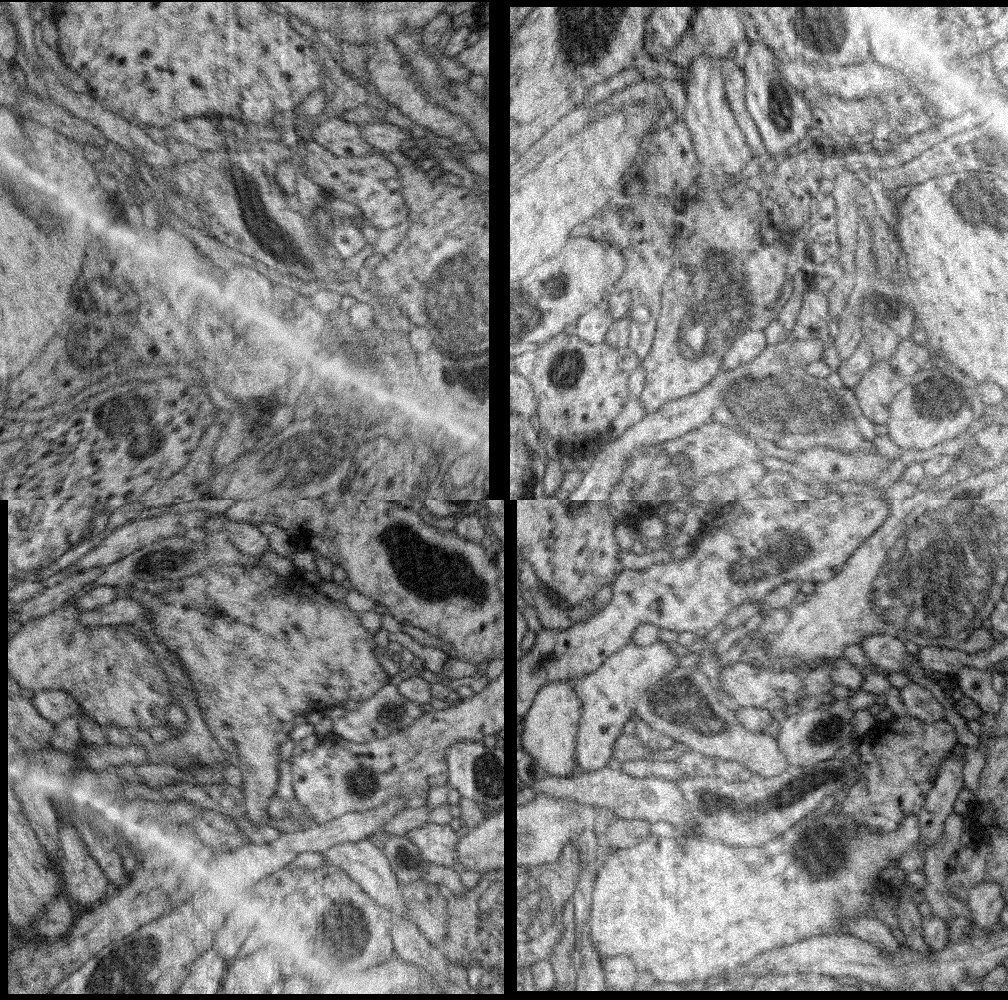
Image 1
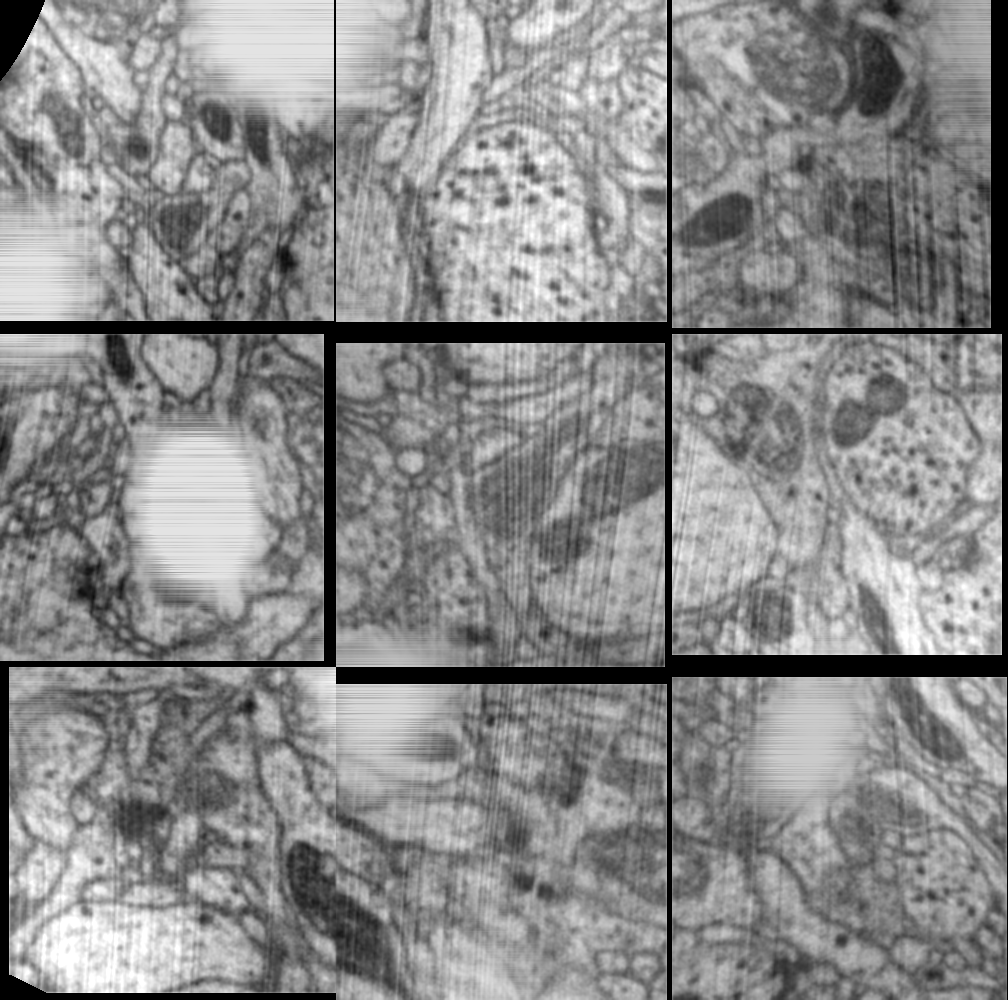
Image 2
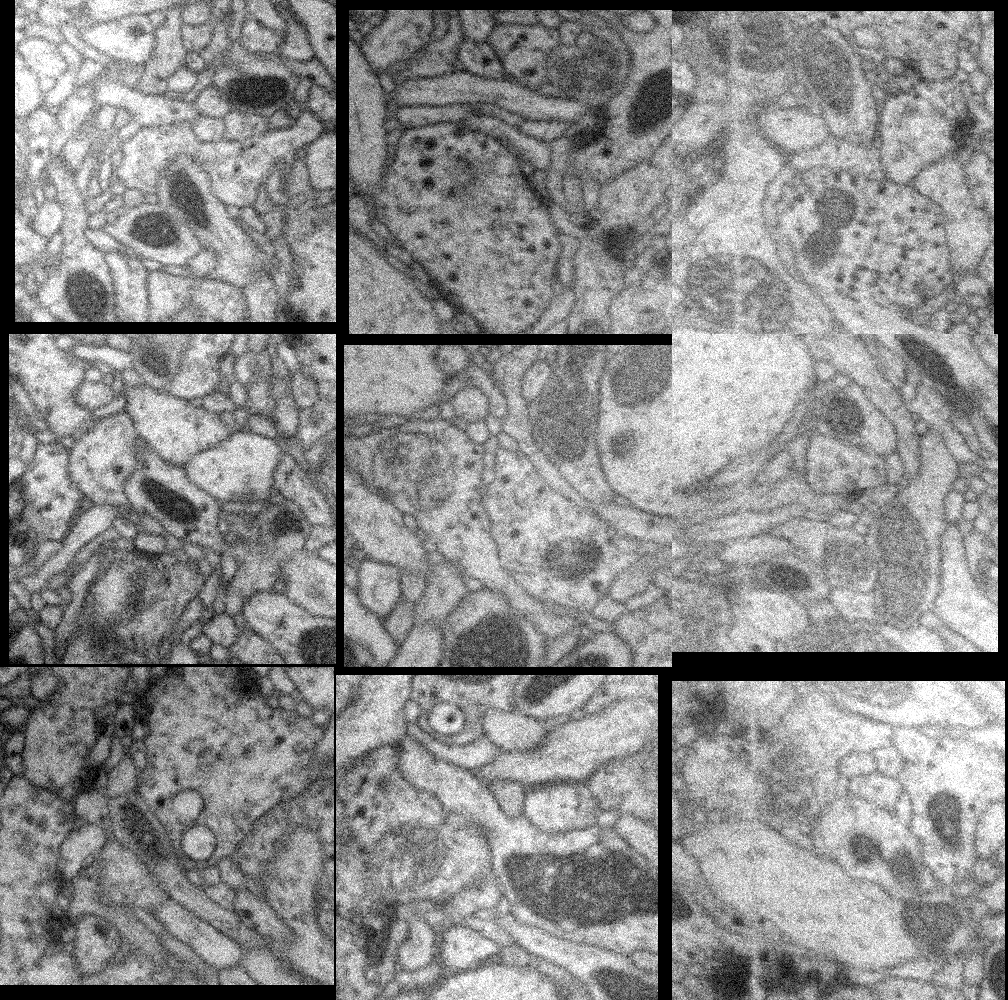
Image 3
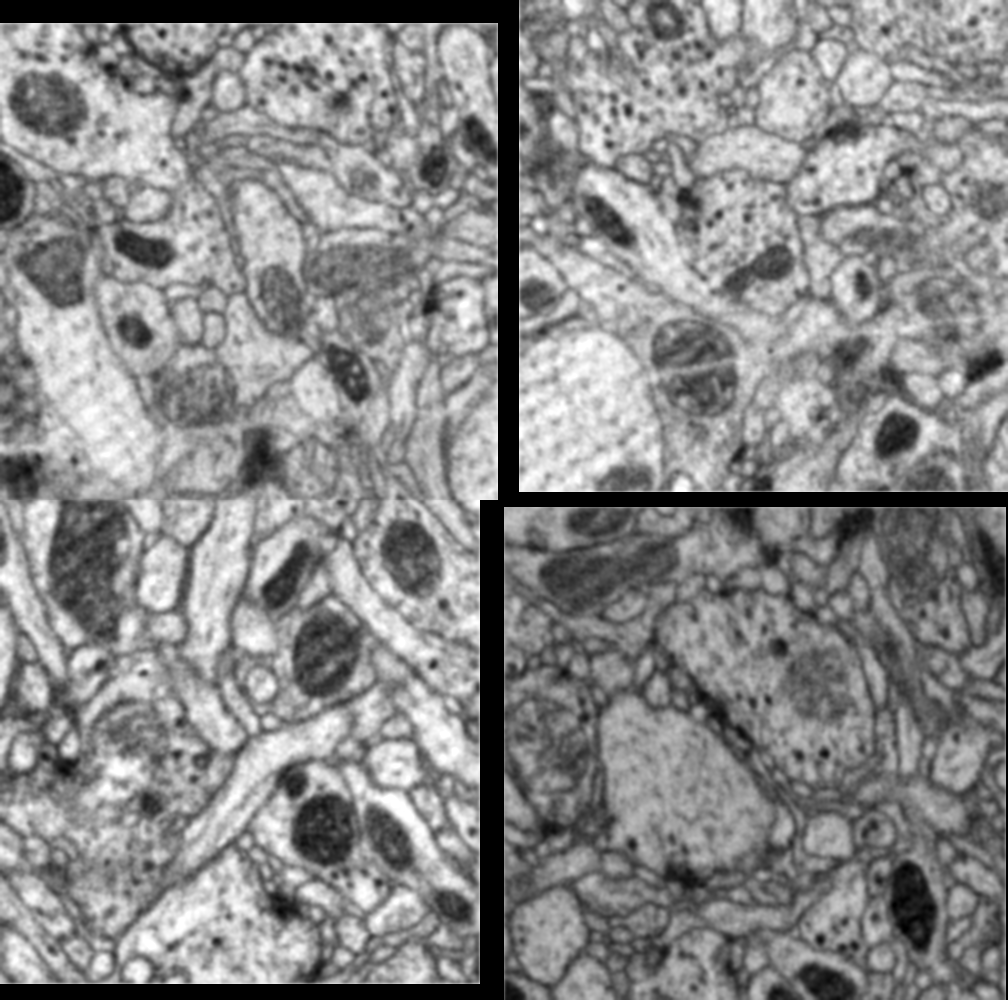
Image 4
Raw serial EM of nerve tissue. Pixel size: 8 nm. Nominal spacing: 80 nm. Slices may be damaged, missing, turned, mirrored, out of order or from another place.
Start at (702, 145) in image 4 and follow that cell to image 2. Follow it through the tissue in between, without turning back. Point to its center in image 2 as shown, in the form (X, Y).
(995, 414)

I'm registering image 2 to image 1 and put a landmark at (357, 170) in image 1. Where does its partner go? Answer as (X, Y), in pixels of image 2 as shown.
(637, 109)

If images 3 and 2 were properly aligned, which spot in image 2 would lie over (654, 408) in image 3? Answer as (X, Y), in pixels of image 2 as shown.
(608, 519)

